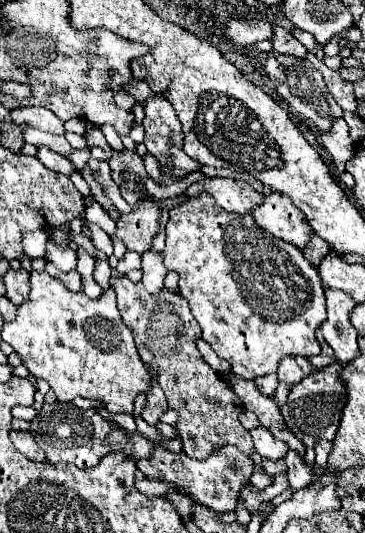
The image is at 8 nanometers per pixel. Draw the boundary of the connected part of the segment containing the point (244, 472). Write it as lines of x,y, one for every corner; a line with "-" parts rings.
161,445
153,451
155,453
149,459
137,459
137,469
141,469
147,475
147,479
161,479
167,483
175,483
177,487
183,489
183,493
191,493
197,503
217,513
235,511
241,487
253,473
253,461
247,455
239,453
233,445
227,445
225,451
211,453
205,461
195,461
189,459
187,455
171,453
167,449
161,449

